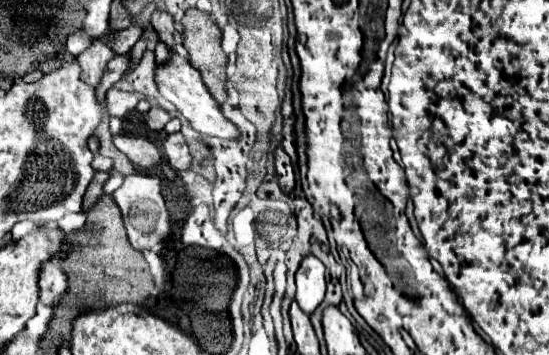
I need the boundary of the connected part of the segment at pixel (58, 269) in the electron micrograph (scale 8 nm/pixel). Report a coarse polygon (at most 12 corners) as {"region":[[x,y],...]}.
{"region":[[55,255],[39,275],[39,297],[55,305],[68,288],[62,259]]}

